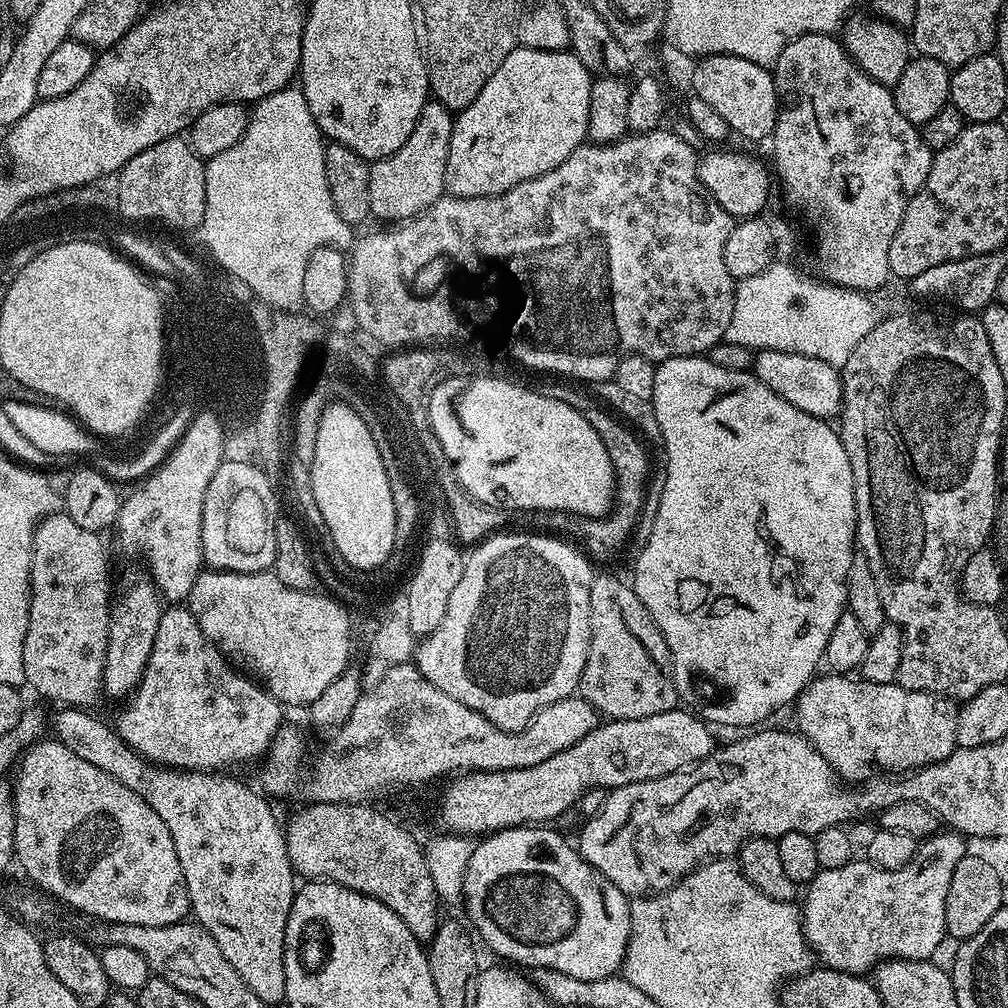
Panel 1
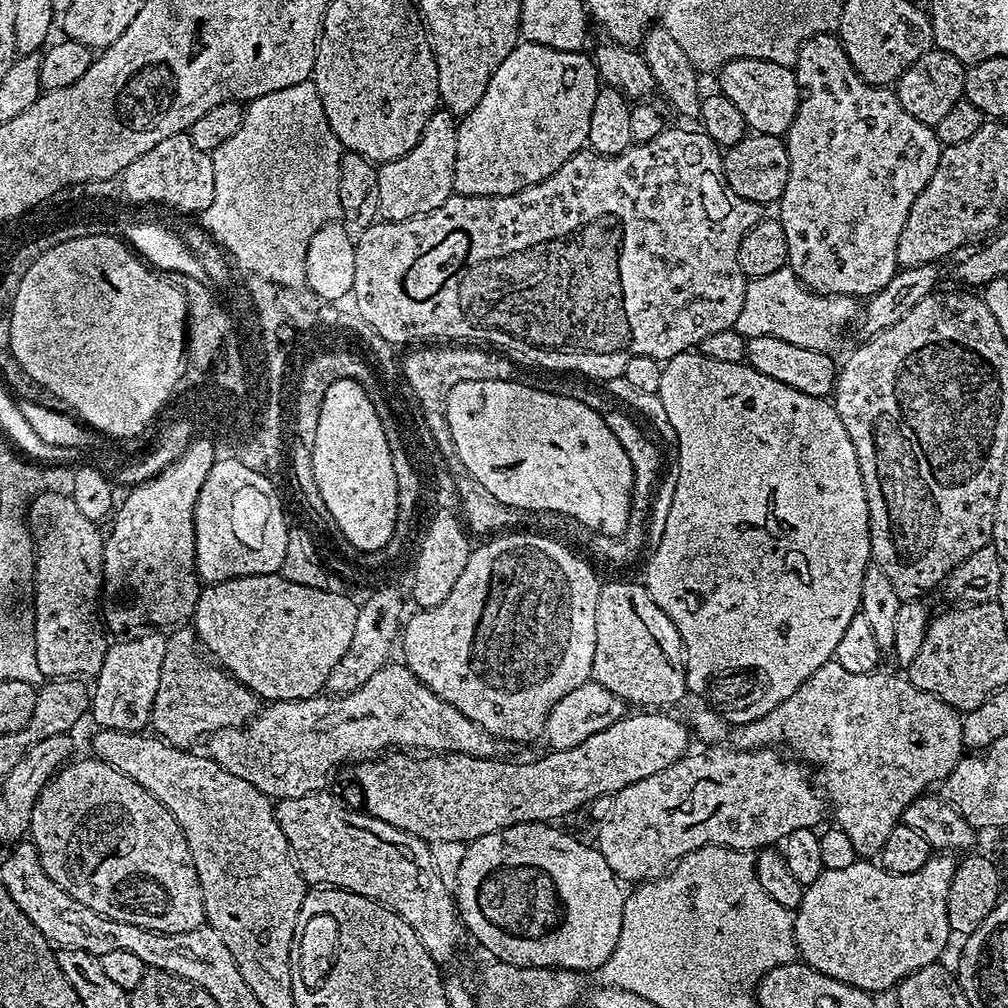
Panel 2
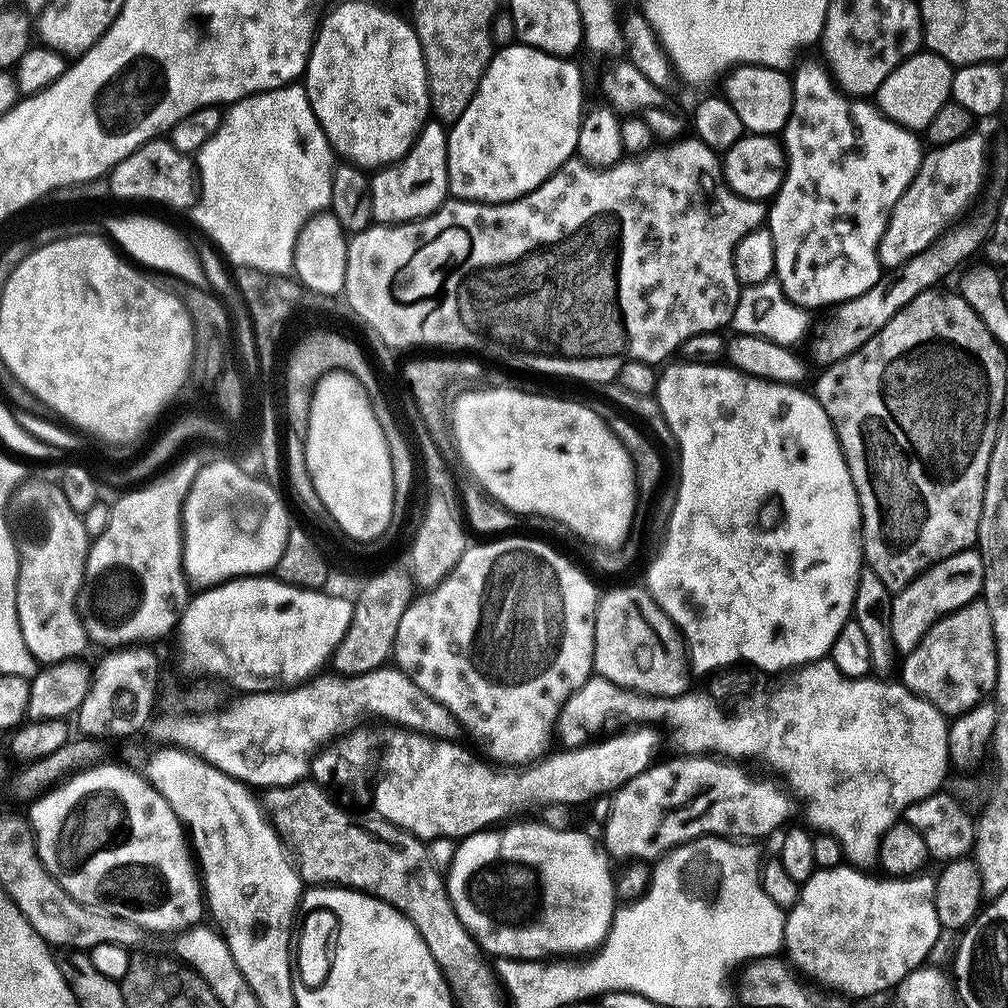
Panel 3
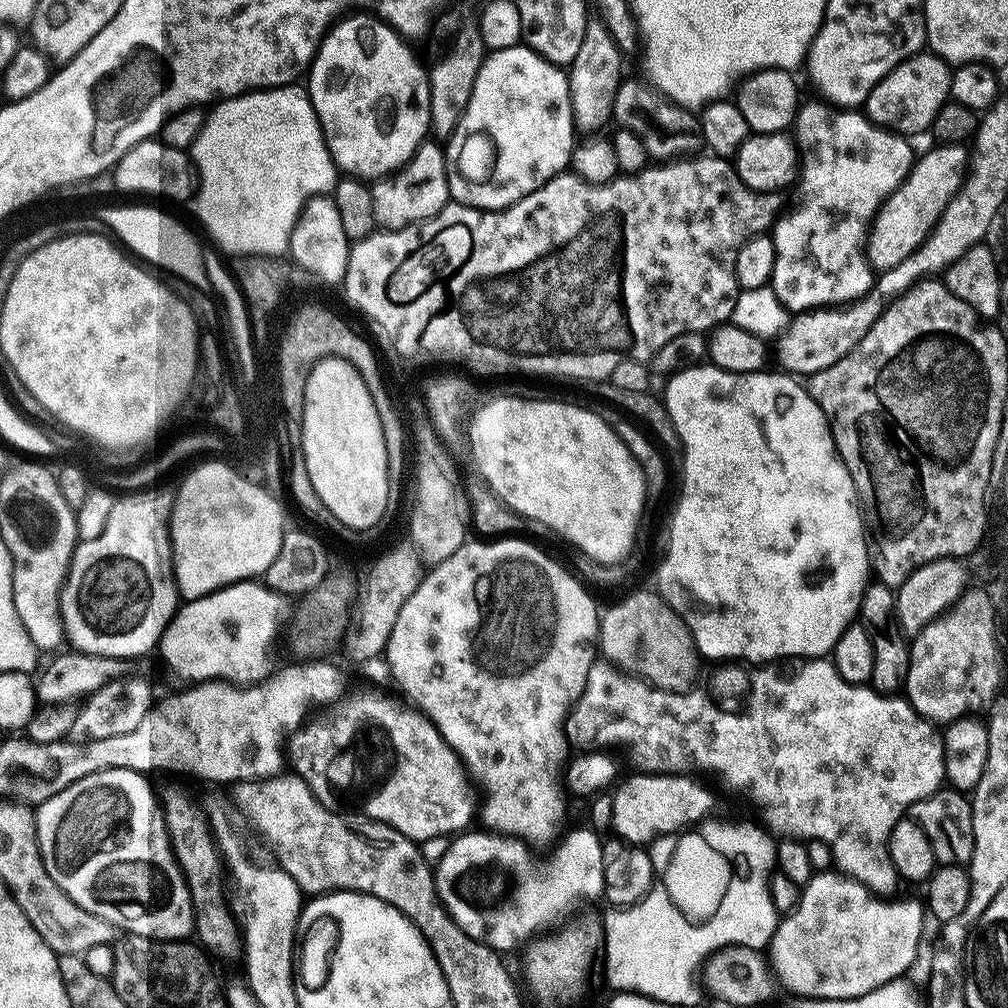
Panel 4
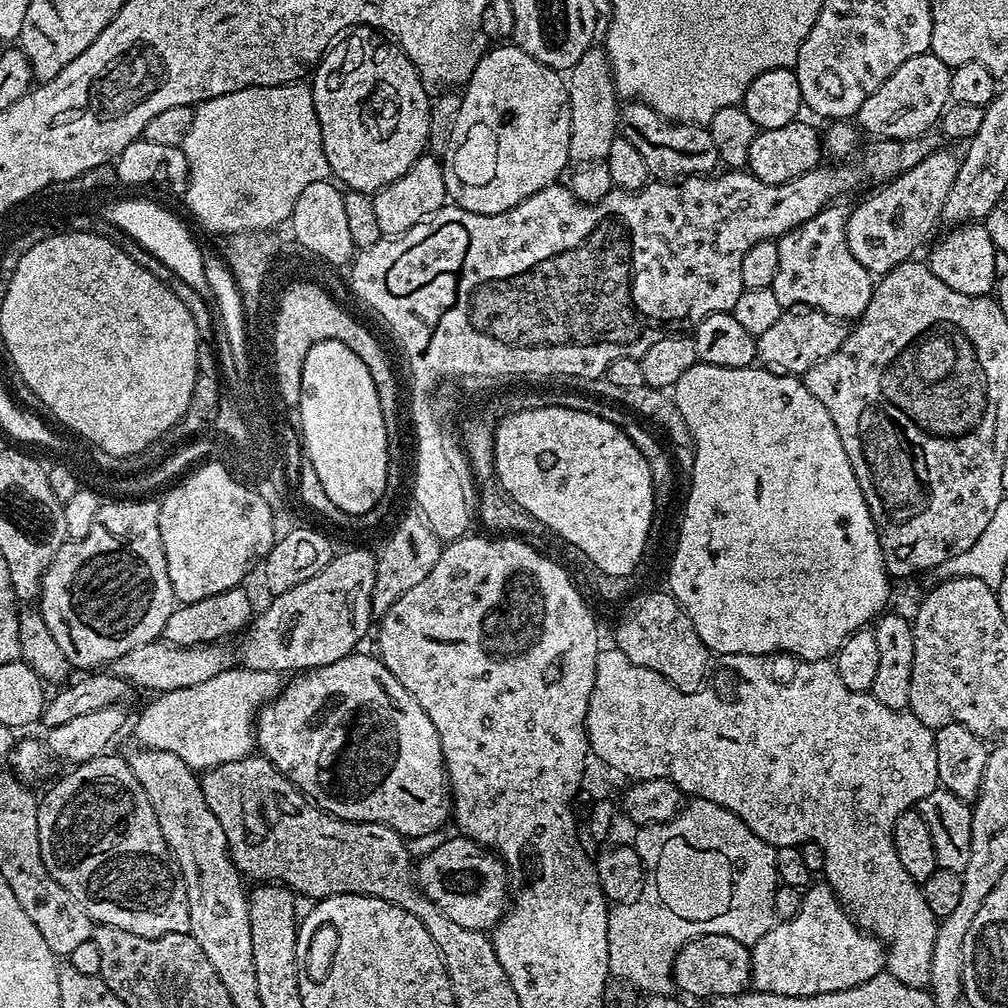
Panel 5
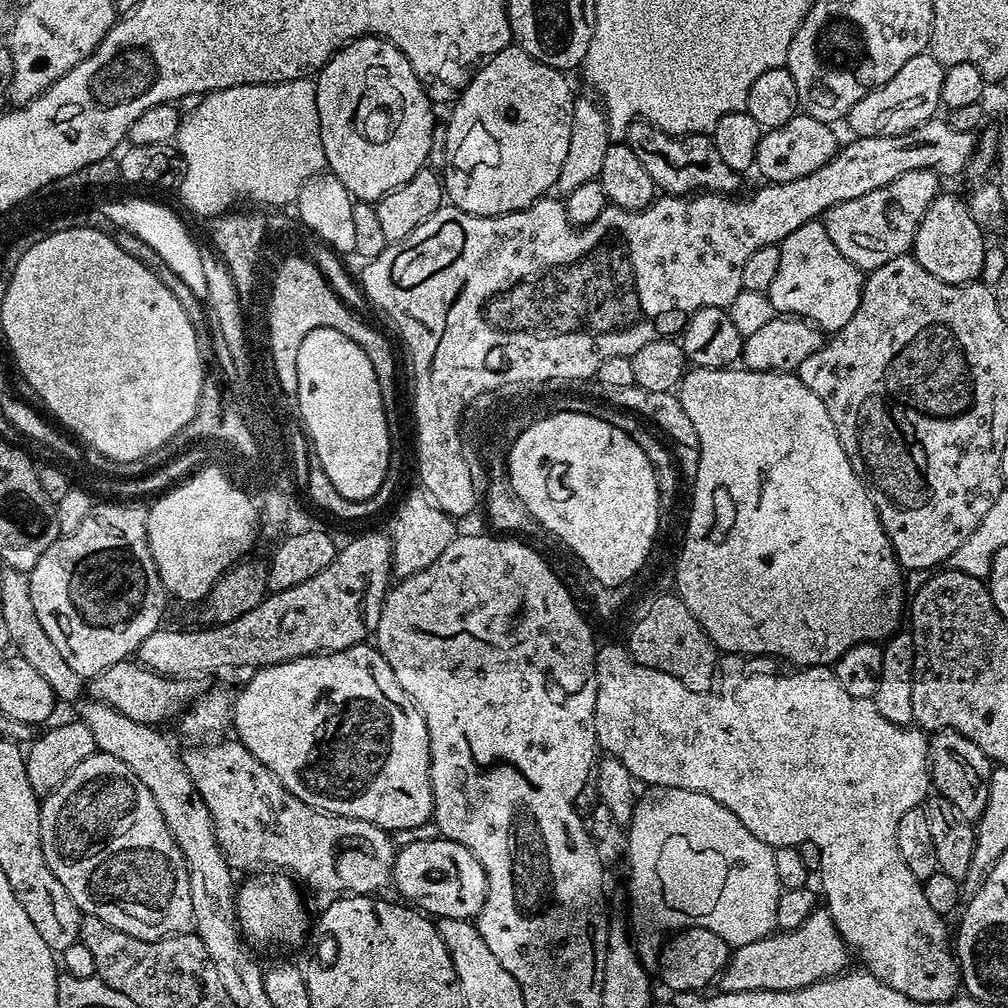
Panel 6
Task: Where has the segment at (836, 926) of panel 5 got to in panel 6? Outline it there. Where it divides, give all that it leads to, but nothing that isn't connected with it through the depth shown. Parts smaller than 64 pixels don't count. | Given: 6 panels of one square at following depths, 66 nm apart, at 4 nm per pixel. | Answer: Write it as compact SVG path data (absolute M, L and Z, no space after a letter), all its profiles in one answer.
M820 906L810 914L807 922L798 928L780 930L775 934L763 936L761 940L739 945L731 953L728 966L719 977L718 984L721 984L722 987L720 988L725 993L744 991L798 991L804 987L810 987L811 984L816 984L843 973L849 967L849 965L847 966L848 955L850 956L850 949L838 934L831 914L828 913L827 907Z

